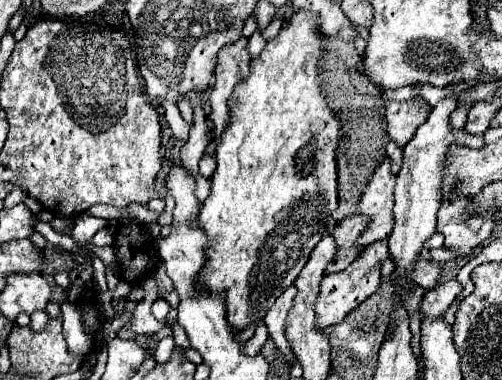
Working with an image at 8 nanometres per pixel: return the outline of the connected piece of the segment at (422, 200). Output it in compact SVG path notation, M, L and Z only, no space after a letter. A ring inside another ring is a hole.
M449 84L445 90L449 96L437 104L427 122L419 126L413 140L403 148L403 166L397 174L395 184L395 208L393 208L393 232L389 236L389 252L397 260L397 268L411 270L415 256L421 252L423 242L437 232L437 208L439 208L439 194L441 194L441 180L443 180L443 160L445 152L451 144L467 146L467 148L481 148L483 138L481 136L469 136L461 130L451 130L449 116L457 108L457 100L451 96L455 84Z

